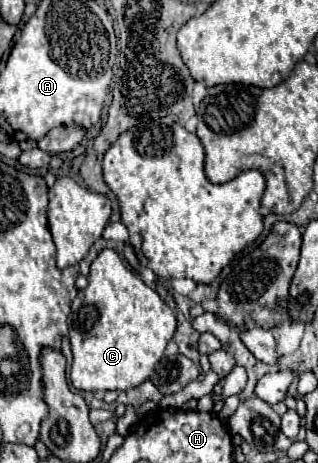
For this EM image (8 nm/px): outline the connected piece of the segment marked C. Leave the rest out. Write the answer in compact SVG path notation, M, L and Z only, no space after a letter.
M104 249L90 265L88 287L79 291L72 301L72 385L80 391L126 391L138 387L152 375L174 331L176 313L122 263L116 251Z

